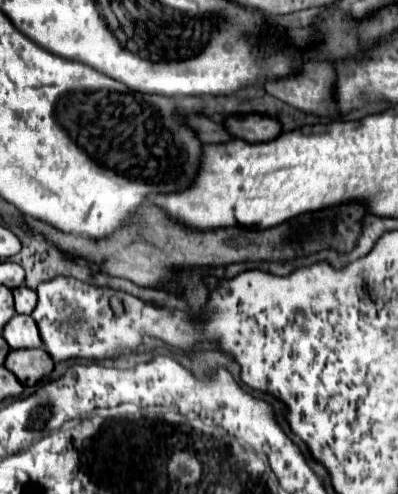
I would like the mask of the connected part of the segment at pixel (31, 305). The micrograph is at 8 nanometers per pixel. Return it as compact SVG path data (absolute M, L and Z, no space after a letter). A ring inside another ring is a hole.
M20 286L14 290L14 302L18 314L32 314L36 308L36 292L28 290L28 286Z

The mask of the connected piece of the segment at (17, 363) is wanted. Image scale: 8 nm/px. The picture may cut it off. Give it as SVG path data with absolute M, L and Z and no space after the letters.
M10 350L4 366L14 372L14 376L24 386L38 384L44 376L48 376L54 370L52 358L46 354L46 350Z

